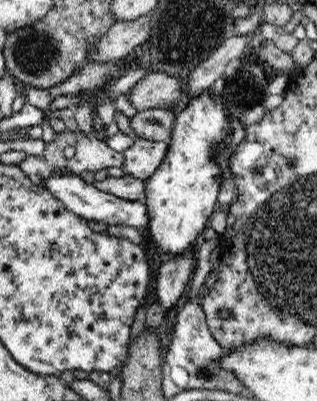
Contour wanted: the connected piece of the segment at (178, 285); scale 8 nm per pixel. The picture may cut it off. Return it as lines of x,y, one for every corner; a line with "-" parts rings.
192,252
173,255
159,268
156,286
157,302
165,308
166,312
177,304
177,300
185,292
185,285
192,278
193,260
195,254

